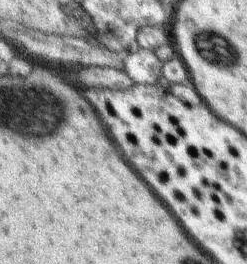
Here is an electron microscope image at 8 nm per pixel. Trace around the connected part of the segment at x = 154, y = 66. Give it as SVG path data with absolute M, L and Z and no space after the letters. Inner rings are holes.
M140 48L125 56L123 72L128 73L136 84L158 84L162 81L164 62L158 59L154 50Z

